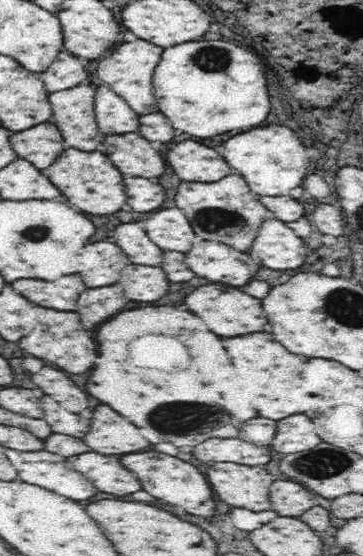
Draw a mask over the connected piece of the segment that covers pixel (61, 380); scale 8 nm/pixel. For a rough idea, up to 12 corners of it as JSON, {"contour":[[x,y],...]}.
{"contour":[[42,367],[32,381],[64,409],[80,413],[88,395],[62,371]]}

